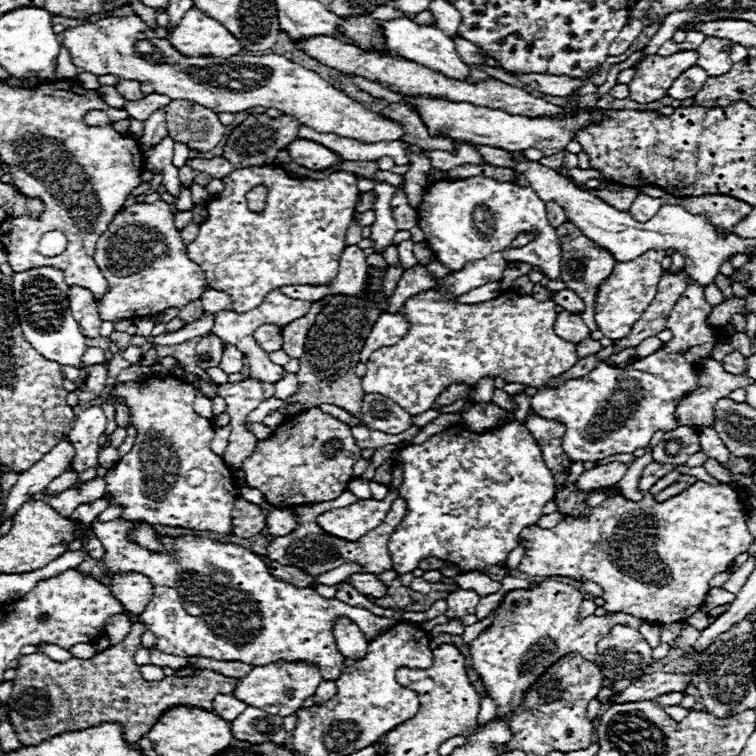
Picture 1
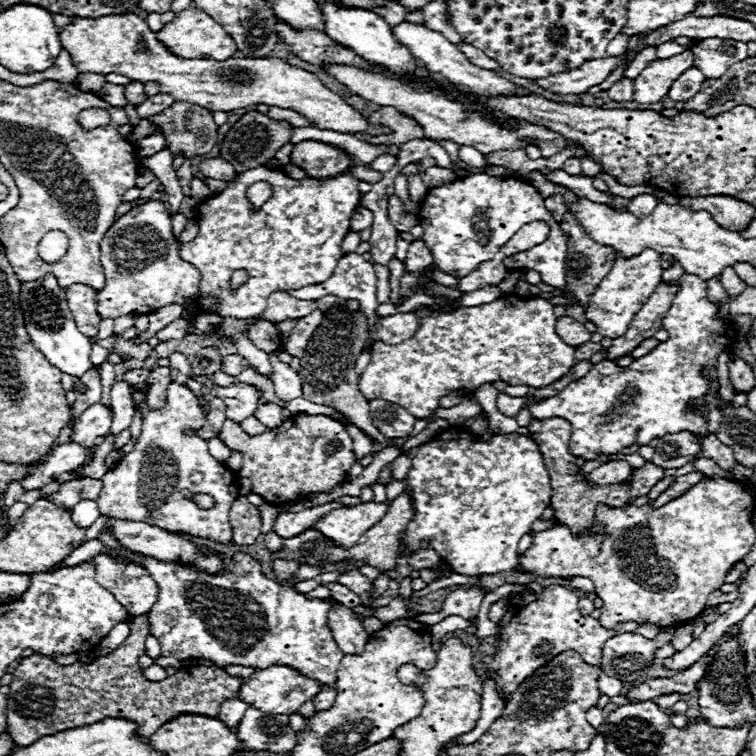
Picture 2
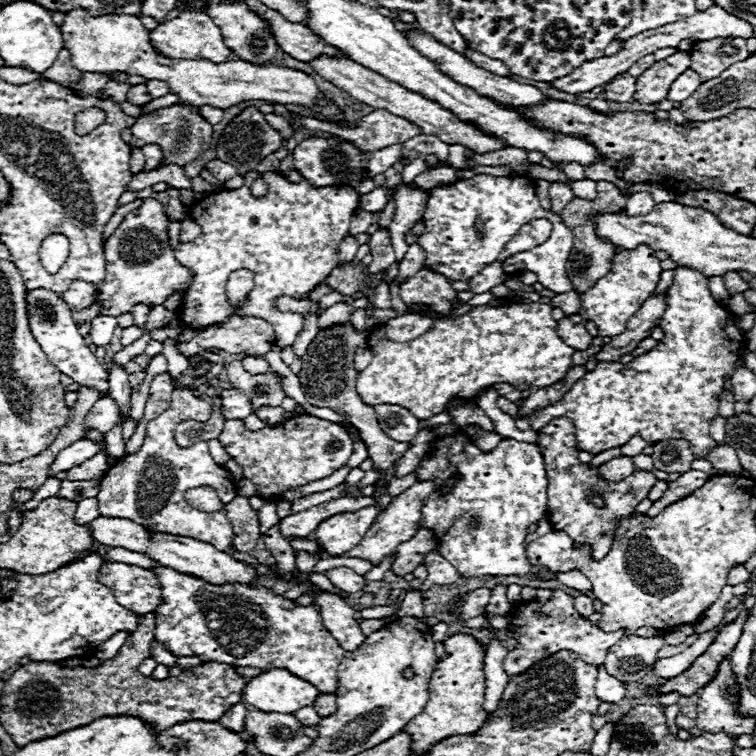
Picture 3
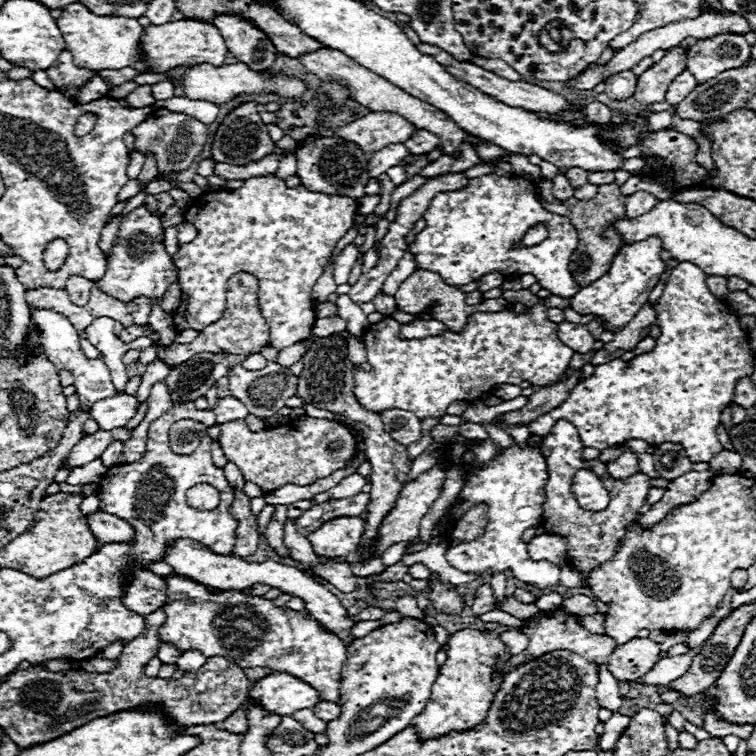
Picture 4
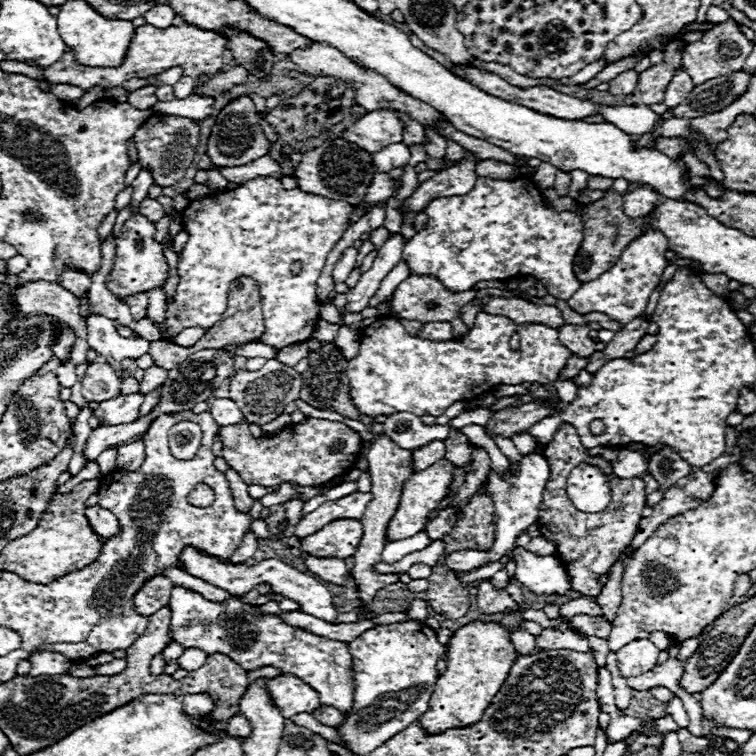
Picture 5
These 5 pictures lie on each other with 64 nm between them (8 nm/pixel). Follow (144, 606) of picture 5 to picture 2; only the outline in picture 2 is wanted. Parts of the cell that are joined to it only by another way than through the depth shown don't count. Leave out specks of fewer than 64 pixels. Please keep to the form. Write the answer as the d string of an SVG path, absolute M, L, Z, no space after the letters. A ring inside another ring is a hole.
M106 554L94 556L94 566L96 582L106 590L112 590L114 598L128 610L128 614L142 616L154 606L158 586L144 568L116 564Z

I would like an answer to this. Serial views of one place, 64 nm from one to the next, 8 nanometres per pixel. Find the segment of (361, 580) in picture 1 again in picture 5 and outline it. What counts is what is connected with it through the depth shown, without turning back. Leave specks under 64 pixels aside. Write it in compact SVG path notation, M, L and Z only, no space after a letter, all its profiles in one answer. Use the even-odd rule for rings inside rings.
M308 556L304 562L306 562L306 566L312 574L316 574L318 578L322 578L326 582L332 582L336 586L344 586L348 580L352 580L346 562L340 562L340 558Z

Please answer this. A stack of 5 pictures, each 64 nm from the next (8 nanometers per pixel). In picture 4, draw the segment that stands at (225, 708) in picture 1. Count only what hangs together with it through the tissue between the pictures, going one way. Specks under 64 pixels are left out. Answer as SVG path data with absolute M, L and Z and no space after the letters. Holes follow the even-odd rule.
M238 708L234 714L230 714L224 722L220 722L220 724L216 724L216 726L220 726L222 730L228 730L228 732L232 732L232 734L246 734L246 730L248 730L246 712L244 712L242 708Z

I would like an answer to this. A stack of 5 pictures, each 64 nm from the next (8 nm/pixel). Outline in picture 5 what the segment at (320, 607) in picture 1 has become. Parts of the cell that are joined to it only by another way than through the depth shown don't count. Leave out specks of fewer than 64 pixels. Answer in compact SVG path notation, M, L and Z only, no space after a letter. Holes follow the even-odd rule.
M184 586L172 588L172 640L184 648L200 648L206 654L226 654L244 670L274 666L284 674L292 674L308 682L320 694L324 706L334 706L348 712L352 706L352 656L346 642L316 636L310 630L290 626L280 614L260 614L258 606L242 602L240 596L230 596L224 602L210 602L200 592Z

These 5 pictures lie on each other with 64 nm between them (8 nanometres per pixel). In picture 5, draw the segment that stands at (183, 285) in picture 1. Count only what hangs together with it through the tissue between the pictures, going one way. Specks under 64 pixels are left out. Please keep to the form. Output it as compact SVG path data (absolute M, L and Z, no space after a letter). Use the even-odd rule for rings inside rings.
M140 212L132 214L118 238L116 238L116 258L114 258L114 266L112 272L106 276L106 288L118 296L118 298L126 298L130 294L138 294L138 292L148 292L154 288L162 288L164 282L168 280L168 272L170 266L164 258L162 252L162 244L158 244L154 240L154 232L156 232L156 224L150 222L146 216L142 216Z

